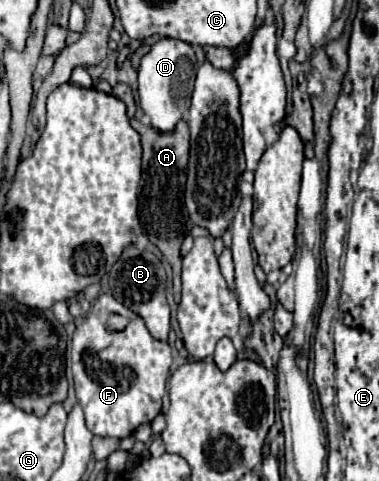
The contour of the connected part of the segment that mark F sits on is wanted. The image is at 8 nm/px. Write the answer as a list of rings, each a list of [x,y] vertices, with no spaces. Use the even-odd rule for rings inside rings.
[[[99,295],[91,311],[79,321],[71,339],[71,355],[75,395],[83,407],[87,429],[93,435],[125,439],[161,413],[161,399],[165,395],[165,381],[171,365],[171,345],[169,341],[155,339],[143,317],[115,301],[113,295]],[[115,313],[129,321],[121,331],[109,331],[105,325]],[[123,367],[131,369],[131,379],[127,371],[123,373]]]

